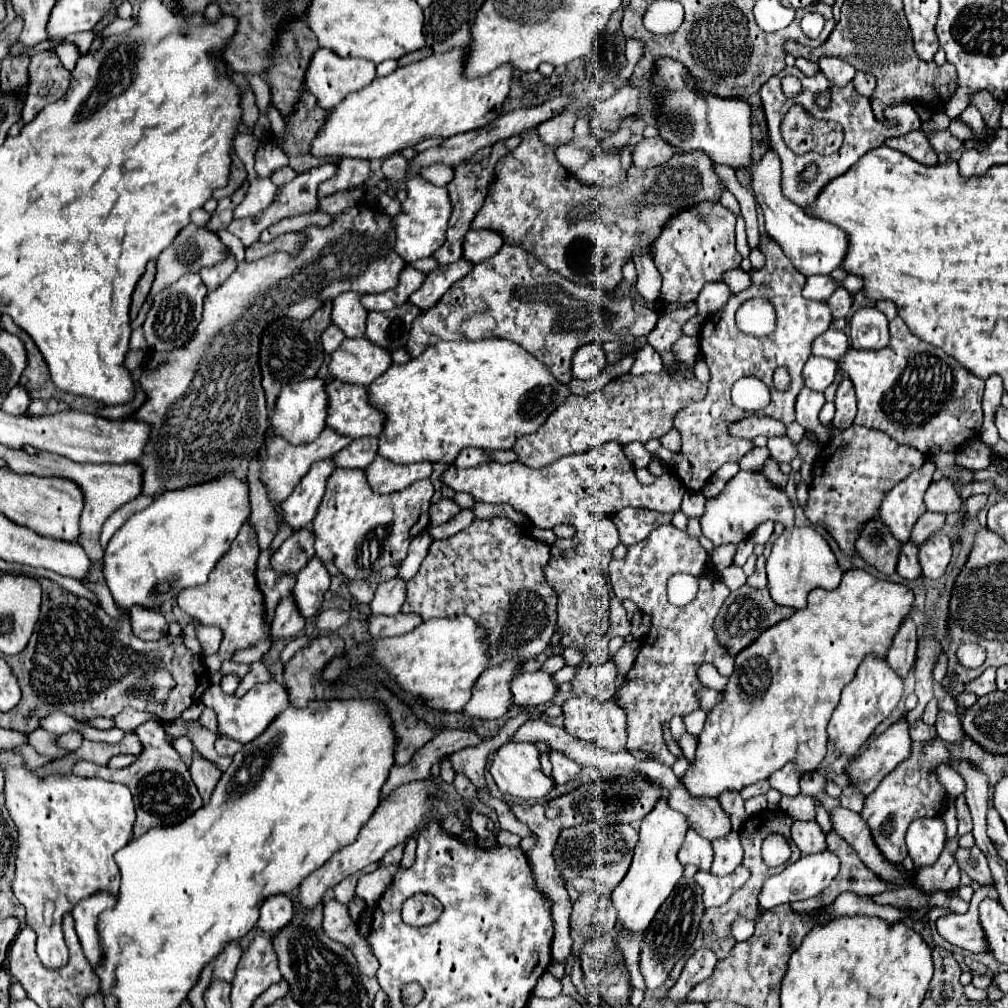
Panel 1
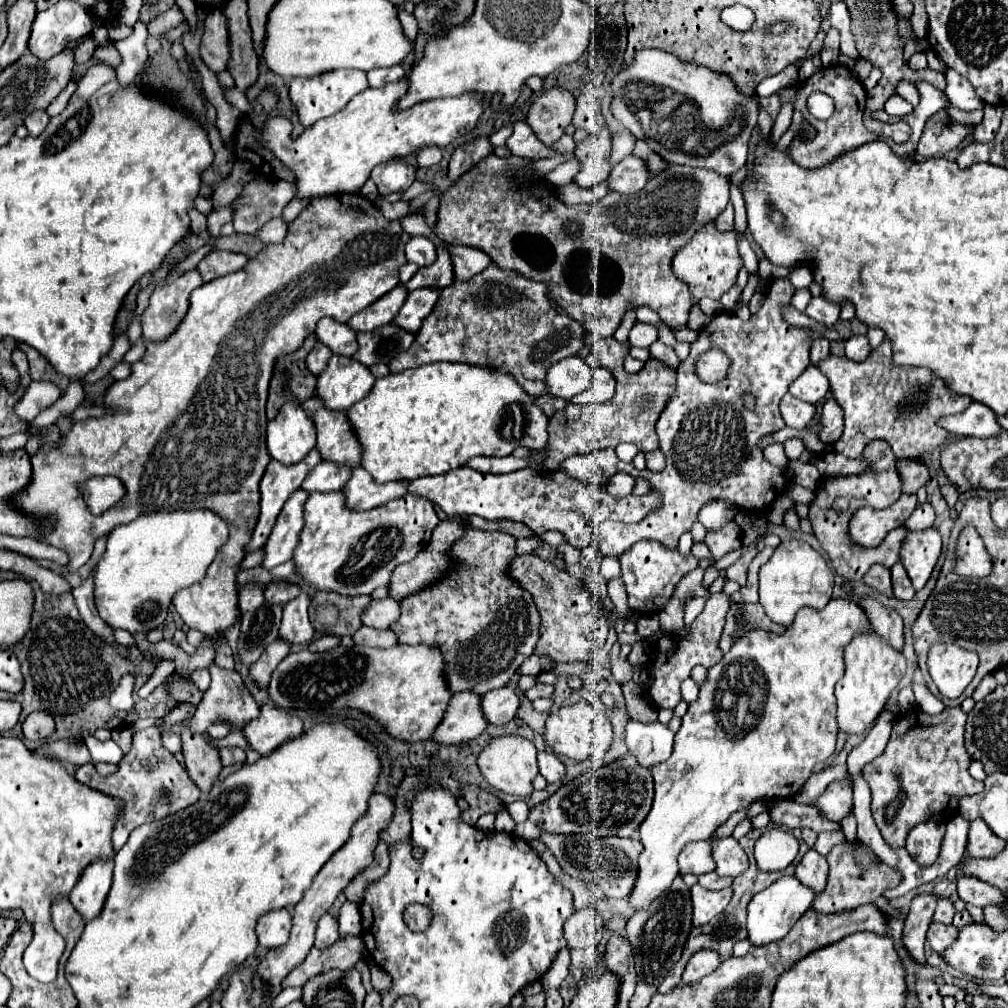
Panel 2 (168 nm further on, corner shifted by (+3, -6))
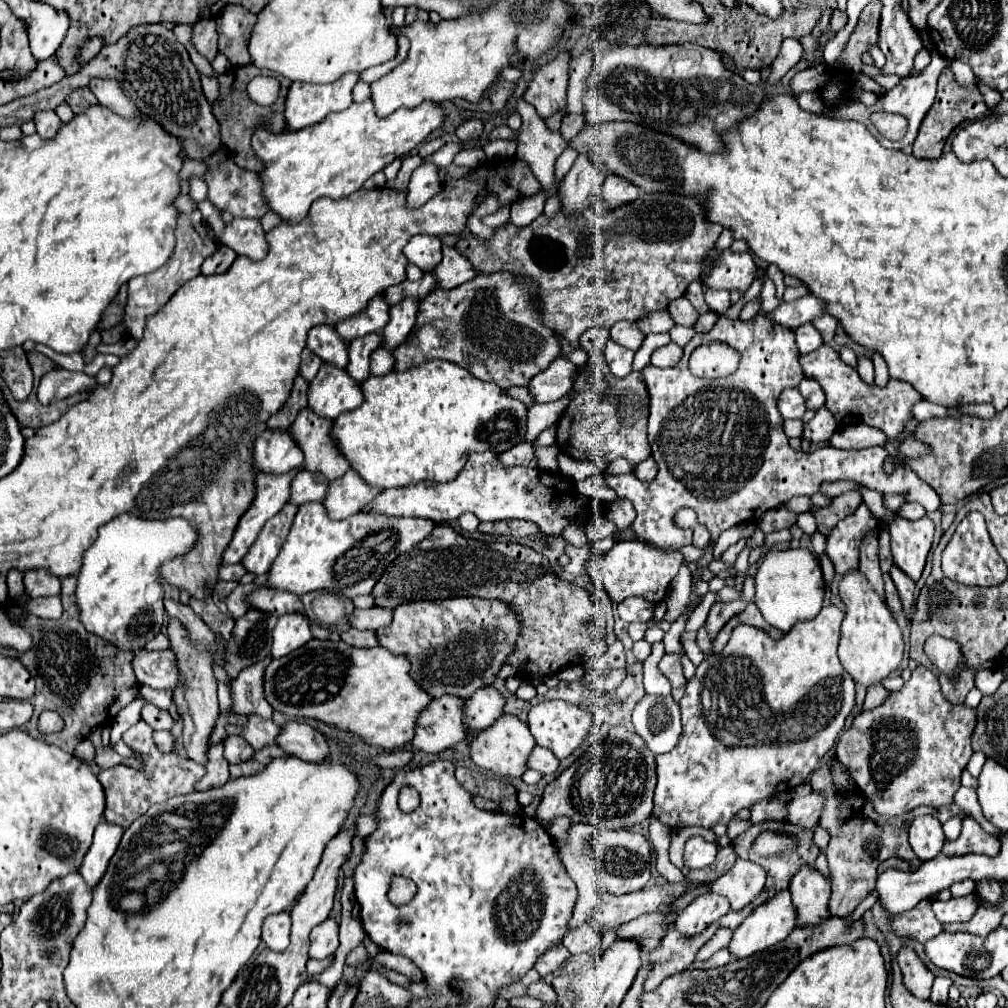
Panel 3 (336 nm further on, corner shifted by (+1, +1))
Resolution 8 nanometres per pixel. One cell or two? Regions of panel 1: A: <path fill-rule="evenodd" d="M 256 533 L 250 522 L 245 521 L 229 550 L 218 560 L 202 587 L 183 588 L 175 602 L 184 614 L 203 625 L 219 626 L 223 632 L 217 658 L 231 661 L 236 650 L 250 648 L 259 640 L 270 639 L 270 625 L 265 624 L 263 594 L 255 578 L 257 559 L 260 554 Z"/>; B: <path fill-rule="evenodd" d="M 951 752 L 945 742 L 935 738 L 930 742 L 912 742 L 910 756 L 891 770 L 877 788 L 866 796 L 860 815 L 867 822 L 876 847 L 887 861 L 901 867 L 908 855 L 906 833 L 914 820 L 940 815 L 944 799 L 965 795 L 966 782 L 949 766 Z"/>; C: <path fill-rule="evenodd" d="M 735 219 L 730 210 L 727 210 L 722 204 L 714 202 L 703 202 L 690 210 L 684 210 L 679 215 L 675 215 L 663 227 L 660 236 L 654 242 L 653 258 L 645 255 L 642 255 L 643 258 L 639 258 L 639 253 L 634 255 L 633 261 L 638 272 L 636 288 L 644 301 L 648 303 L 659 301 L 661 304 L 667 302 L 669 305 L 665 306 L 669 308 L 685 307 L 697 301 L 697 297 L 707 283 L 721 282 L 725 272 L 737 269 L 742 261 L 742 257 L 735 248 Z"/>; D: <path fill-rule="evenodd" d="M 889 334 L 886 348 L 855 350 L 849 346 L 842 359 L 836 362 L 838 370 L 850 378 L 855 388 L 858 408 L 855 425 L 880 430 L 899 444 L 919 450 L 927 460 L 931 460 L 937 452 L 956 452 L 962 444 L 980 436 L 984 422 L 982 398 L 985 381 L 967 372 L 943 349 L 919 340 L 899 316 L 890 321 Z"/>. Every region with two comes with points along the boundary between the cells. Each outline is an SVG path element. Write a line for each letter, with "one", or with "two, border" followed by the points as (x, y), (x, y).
A: one
B: two, border (948, 765), (941, 763), (937, 767), (936, 772), (938, 782), (949, 797)
C: two, border (653, 258), (653, 263), (661, 277), (659, 300)
D: one

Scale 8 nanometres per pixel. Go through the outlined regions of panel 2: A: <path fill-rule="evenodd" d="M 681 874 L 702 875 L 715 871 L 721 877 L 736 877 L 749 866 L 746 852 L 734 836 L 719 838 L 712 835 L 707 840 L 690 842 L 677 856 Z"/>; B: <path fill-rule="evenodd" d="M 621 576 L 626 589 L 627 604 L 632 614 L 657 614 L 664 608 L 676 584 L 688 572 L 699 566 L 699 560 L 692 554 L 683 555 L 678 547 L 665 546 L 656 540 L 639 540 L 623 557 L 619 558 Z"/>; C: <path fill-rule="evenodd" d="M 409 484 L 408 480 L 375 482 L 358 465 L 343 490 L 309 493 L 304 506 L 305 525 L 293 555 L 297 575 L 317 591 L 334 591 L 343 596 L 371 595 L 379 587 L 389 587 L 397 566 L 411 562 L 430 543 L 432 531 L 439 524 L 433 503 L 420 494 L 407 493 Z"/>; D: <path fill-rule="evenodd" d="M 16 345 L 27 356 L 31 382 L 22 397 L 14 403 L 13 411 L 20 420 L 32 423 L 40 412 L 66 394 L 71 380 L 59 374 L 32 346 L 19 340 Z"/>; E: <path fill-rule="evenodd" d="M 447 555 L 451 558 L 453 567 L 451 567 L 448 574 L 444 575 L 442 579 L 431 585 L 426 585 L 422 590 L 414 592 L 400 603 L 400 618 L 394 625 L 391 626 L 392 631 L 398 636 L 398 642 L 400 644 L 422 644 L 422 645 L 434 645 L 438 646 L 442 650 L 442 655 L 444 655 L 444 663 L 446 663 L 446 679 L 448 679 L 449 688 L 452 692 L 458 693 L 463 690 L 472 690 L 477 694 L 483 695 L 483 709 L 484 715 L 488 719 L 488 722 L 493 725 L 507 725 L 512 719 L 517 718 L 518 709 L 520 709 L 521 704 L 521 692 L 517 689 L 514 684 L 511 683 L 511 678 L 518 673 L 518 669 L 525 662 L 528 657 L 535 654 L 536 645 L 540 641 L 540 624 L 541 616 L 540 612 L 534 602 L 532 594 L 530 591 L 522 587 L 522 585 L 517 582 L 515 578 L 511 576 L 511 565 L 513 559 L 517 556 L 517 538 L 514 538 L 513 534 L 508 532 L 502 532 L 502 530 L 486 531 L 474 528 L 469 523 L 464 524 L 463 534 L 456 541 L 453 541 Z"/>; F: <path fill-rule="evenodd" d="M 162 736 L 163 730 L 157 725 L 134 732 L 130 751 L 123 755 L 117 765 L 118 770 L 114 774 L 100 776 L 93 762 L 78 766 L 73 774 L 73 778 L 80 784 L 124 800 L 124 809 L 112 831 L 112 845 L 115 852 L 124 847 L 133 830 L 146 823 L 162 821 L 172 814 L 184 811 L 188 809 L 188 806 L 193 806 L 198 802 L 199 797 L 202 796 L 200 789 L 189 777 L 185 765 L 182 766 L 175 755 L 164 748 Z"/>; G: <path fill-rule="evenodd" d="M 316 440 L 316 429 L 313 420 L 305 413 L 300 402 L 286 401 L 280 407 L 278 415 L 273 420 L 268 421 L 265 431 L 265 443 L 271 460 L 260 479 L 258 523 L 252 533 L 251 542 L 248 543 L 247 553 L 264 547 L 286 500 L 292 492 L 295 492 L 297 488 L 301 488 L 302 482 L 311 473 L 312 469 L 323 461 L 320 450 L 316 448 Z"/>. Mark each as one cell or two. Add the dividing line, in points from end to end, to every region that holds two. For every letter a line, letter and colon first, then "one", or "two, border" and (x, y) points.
A: two, border (709, 841), (708, 848), (715, 870)
B: one
C: two, border (343, 490), (345, 503), (352, 509), (357, 510), (370, 509), (406, 493)
D: two, border (31, 381), (50, 381), (59, 389), (61, 394)
E: two, border (511, 684), (492, 689), (483, 695)
F: one
G: two, border (315, 447), (295, 463), (286, 464), (273, 458), (271, 459)

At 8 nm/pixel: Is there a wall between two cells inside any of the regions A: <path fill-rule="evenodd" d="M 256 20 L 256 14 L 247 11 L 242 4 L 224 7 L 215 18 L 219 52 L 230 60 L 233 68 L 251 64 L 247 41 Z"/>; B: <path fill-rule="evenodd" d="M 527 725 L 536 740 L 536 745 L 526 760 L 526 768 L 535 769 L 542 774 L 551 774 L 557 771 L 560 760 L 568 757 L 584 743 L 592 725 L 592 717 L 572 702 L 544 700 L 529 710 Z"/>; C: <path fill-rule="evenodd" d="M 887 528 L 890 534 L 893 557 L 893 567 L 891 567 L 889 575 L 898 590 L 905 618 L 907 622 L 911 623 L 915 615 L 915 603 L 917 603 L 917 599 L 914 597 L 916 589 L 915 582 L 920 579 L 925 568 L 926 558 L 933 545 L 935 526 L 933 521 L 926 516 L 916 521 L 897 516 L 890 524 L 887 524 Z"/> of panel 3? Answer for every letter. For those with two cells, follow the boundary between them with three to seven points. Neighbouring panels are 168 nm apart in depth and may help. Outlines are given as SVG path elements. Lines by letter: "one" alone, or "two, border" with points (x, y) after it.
A: one
B: two, border (536, 744), (548, 749), (559, 760)
C: two, border (893, 566), (897, 566), (915, 581)

